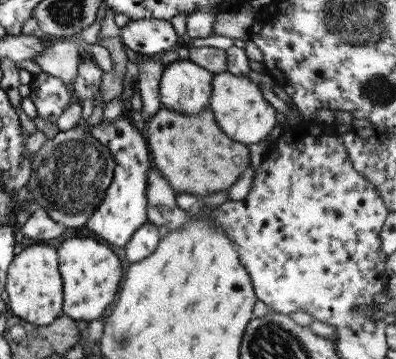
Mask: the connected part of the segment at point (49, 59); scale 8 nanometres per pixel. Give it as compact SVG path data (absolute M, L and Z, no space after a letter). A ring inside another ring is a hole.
M80 35L74 36L68 42L52 43L45 47L42 55L29 59L32 63L37 63L41 71L62 79L66 85L72 83L76 77L76 65L79 57Z

